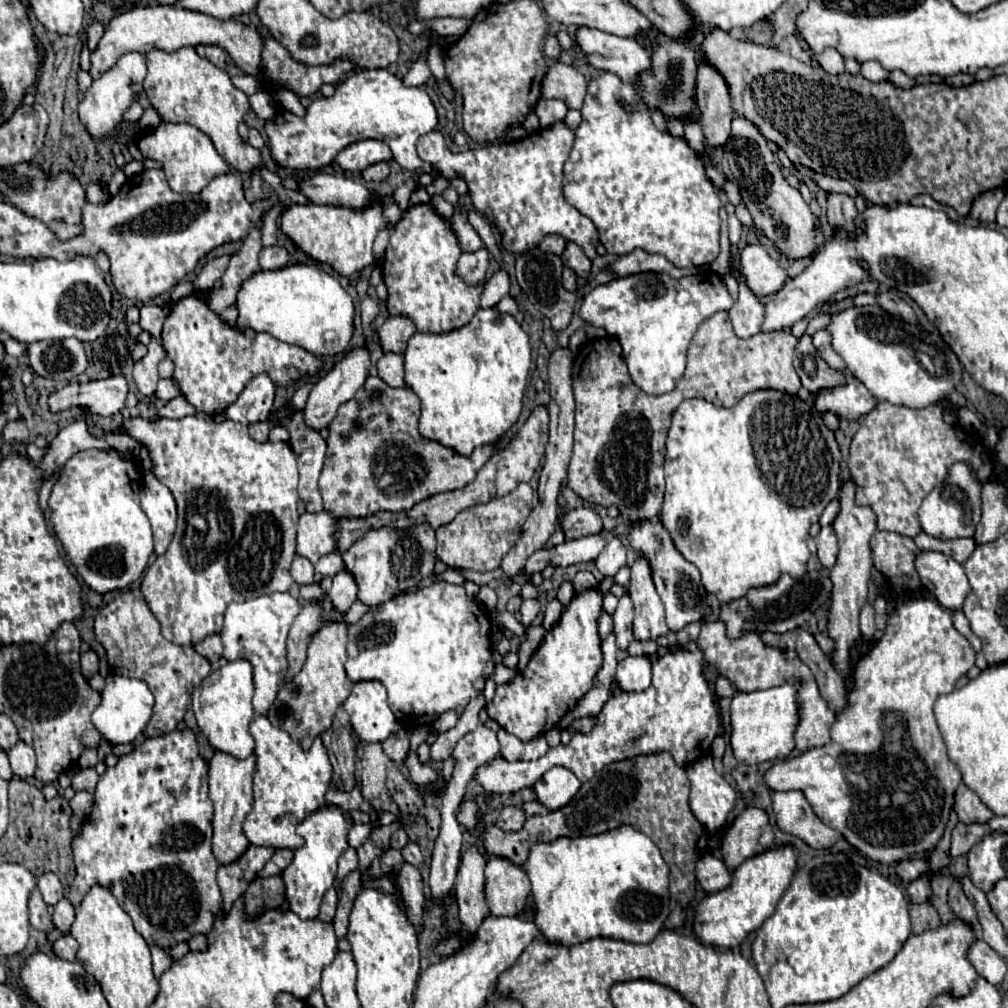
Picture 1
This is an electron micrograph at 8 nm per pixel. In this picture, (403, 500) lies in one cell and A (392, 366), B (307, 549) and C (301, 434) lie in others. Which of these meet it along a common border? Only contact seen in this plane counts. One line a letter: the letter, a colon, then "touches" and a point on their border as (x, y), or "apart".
A: touches (389, 384)
B: touches (331, 513)
C: touches (320, 472)

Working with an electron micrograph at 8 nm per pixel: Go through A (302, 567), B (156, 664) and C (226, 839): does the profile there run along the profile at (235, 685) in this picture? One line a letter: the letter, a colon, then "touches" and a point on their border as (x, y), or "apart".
A: apart
B: touches (198, 685)
C: touches (233, 756)

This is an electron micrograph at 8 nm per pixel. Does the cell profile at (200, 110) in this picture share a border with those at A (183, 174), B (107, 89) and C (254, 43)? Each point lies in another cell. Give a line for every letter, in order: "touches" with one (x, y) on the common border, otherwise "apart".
A: touches (205, 134)
B: touches (146, 71)
C: touches (170, 52)

